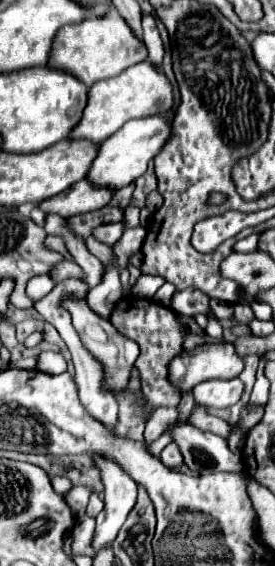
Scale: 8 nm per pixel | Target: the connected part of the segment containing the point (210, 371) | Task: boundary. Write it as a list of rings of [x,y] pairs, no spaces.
[[[207,341],[195,349],[181,351],[169,363],[169,383],[189,391],[209,379],[235,379],[243,369],[243,359],[225,341]]]

